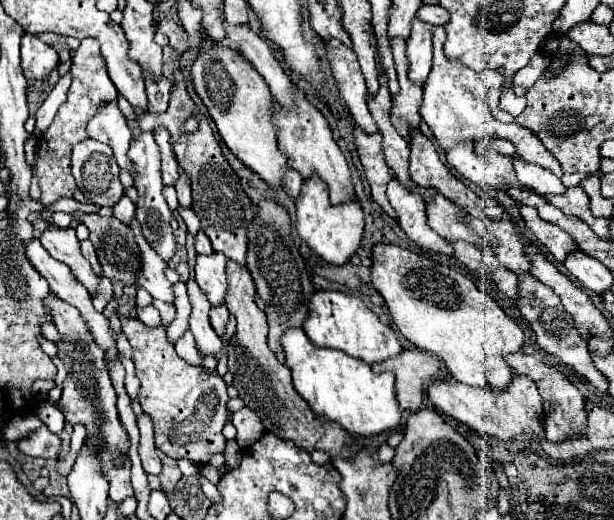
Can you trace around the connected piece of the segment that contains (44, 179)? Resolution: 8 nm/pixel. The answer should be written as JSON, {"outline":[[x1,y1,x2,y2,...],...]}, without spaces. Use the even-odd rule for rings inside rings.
{"outline":[[93,38,81,40,81,46,75,50,71,76,73,76,73,82,71,82,71,88,67,94,67,102,57,110,53,124,49,126,49,130,39,140,39,150,37,150,39,160,37,160,35,172,37,172,39,184,41,184,41,204,43,206,49,206,59,198,71,198,73,196,73,190,75,190,75,180,71,174,73,144,87,138,85,126,87,126,89,118,99,110,99,106,117,98,117,88,111,84,111,80,107,76,105,60,101,56,97,40,93,40]]}

